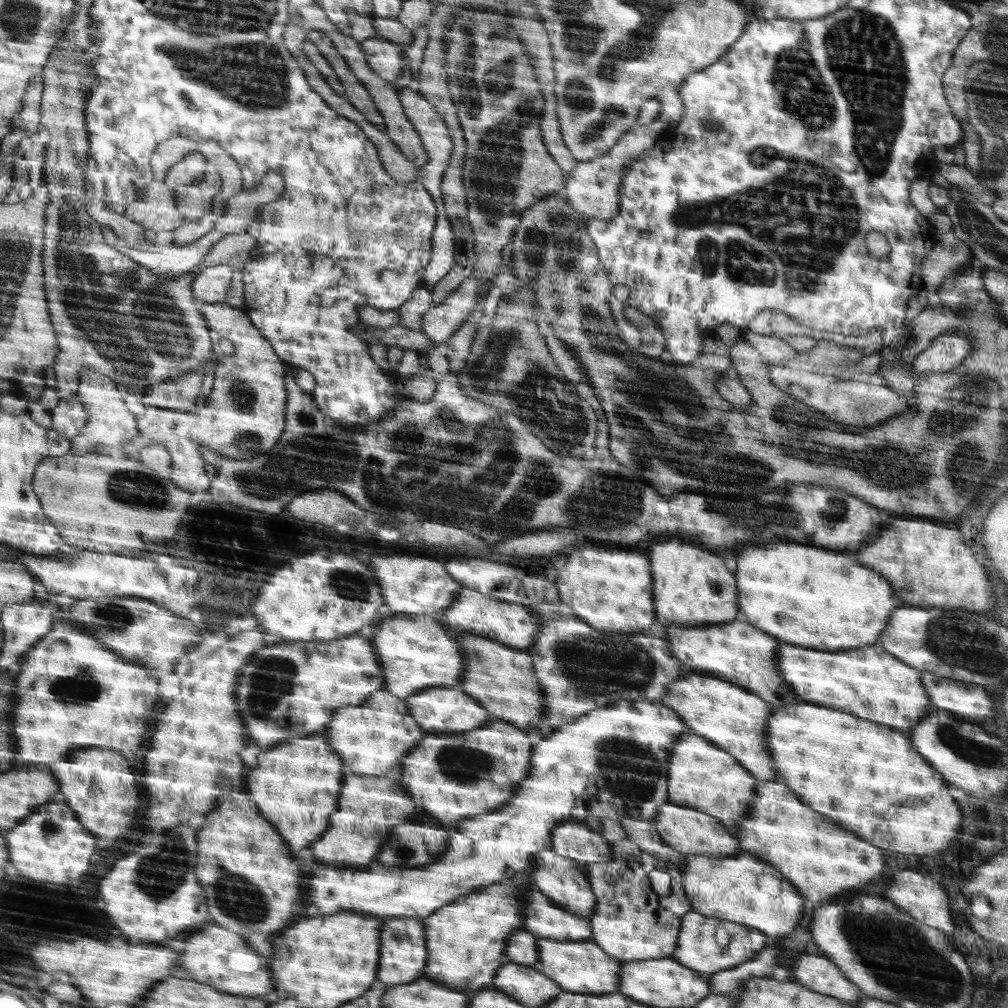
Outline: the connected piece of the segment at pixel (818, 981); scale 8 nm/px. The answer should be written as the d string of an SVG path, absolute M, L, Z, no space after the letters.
M804 953L792 960L792 974L796 982L820 994L856 1004L864 996L850 979L846 978L837 963L830 962L821 953Z

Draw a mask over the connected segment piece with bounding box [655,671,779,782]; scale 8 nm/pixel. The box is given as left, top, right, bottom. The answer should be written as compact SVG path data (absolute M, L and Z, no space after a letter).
M691 671L674 681L669 686L669 693L655 701L674 710L682 722L689 726L690 733L702 735L702 738L732 754L754 779L759 782L779 780L765 745L765 734L771 717L769 714L773 713L774 708L761 696L736 683L726 682L725 679L712 675L701 676Z

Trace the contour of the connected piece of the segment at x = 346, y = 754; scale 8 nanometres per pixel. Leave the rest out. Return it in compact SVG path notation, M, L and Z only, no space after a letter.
M385 689L370 694L361 705L343 706L336 709L332 721L326 724L321 735L329 743L329 746L341 754L341 761L345 770L350 770L356 775L383 776L396 766L400 761L421 741L426 732L421 729L416 719L413 718L412 711L406 706L404 699L397 695L390 694Z

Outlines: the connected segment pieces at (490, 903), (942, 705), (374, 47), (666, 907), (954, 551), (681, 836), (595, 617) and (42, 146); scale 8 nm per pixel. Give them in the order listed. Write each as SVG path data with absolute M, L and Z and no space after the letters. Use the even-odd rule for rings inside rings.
M527 869L512 878L494 882L488 886L481 886L477 891L458 898L452 904L424 919L425 937L428 939L428 964L424 968L422 977L470 995L483 988L491 987L497 970L504 966L504 962L507 962L504 954L508 938L516 931L523 930L524 912L518 912L518 910L526 910L523 903L525 892L530 887L534 887L529 874L530 870Z
M926 671L921 674L921 682L924 682L934 707L957 713L973 721L995 716L992 697L982 686L955 681Z
M376 36L367 38L361 44L365 57L373 71L388 82L394 83L403 73L404 46L388 42L386 38Z
M628 840L610 841L610 849L611 859L608 862L581 865L592 884L598 903L590 917L592 940L606 954L626 963L670 957L677 948L681 922L686 914L693 911L693 904L682 884L682 872L666 859L646 852ZM656 869L663 869L671 876L668 896L658 895L650 885L648 873Z
M916 518L916 520L896 520L886 530L882 530L878 534L878 538L870 541L870 544L862 546L860 552L856 554L856 558L862 566L878 571L889 580L890 584L893 584L894 590L898 590L898 594L896 594L898 607L946 608L946 606L952 606L951 609L984 612L984 610L990 610L994 606L992 584L988 580L990 572L974 558L974 552L968 546L964 546L962 534L958 534L958 530L936 526L936 524L920 520L920 518Z
M668 803L660 807L652 823L668 847L686 855L730 857L740 854L742 849L737 836L734 836L731 829L726 827L719 818L705 814L704 811L695 810L693 807Z
M578 546L578 548L568 548L566 553L562 556L563 566L558 570L558 576L554 578L556 580L556 587L558 587L558 594L561 602L567 604L574 611L574 617L582 619L584 622L588 622L590 626L596 627L598 630L616 631L620 634L625 633L640 633L642 629L647 628L650 630L655 624L655 612L654 601L652 594L652 573L650 568L649 558L640 549L614 549L610 546Z
M44 126L32 136L26 136L15 152L15 183L6 197L7 204L18 204L34 196L47 182L46 148L52 140L52 133Z

